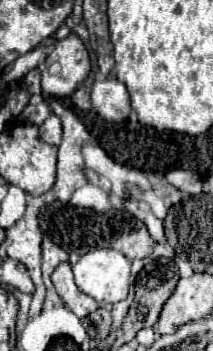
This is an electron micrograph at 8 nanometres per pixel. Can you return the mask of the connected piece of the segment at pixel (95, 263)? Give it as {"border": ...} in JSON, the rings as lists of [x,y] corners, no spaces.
{"border":[[[111,248],[89,250],[73,266],[75,284],[97,302],[119,302],[129,292],[131,260]]]}

